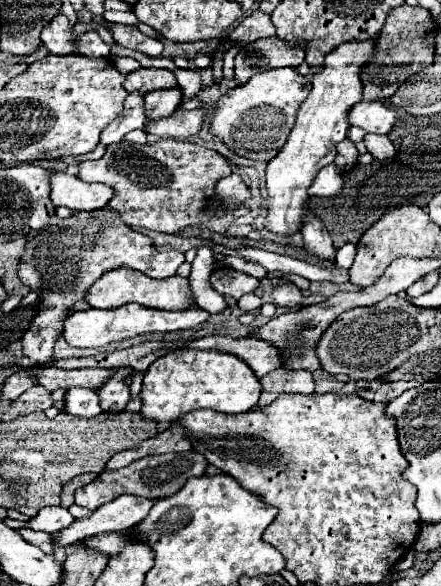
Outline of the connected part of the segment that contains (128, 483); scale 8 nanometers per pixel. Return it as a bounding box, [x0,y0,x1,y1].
[76,451,208,511]

